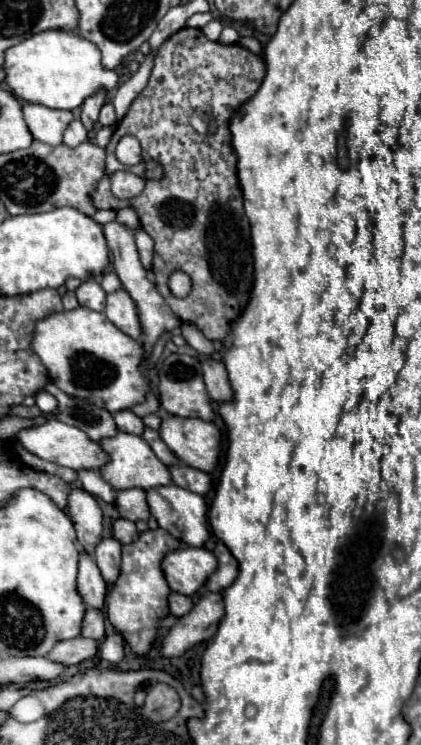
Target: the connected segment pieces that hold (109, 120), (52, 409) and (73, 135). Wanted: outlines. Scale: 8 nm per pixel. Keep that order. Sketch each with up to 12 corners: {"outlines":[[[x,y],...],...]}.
{"outlines":[[[107,102],[99,112],[99,126],[115,124],[115,108]],[[45,390],[35,394],[35,404],[49,418],[59,412],[57,400]],[[79,120],[67,126],[63,142],[73,148],[87,140]]]}

